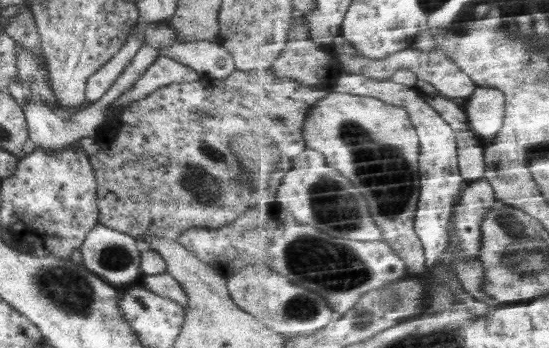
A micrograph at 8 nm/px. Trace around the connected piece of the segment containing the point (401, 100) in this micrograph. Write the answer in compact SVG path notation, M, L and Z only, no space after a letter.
M362 73L343 74L334 86L334 92L350 93L351 95L376 97L385 103L405 108L416 125L421 138L421 176L422 195L417 216L417 232L422 238L428 258L428 269L422 277L429 278L434 265L440 262L442 255L449 249L452 236L450 224L453 210L462 188L467 184L461 172L461 155L456 130L428 103L424 94L415 87L395 83L389 76L384 80L370 78Z

